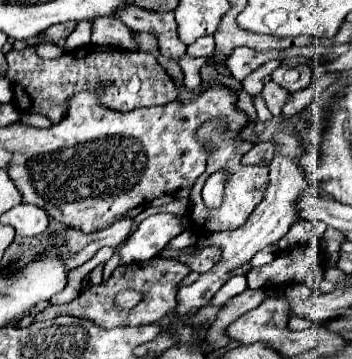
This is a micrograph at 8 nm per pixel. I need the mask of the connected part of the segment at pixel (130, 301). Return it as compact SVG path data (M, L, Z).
M123 290L117 296L117 308L133 308L141 300L141 294L135 290Z

